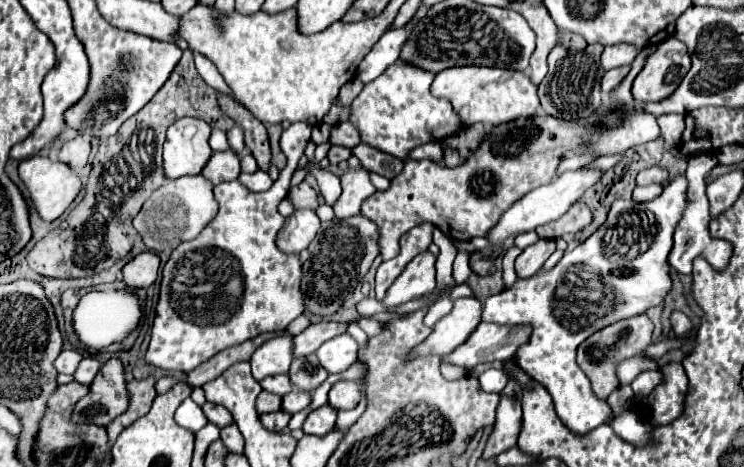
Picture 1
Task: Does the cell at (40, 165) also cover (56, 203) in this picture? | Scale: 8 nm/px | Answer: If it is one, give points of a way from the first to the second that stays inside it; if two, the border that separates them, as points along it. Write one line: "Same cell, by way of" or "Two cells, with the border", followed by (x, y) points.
Same cell, by way of (56, 184)

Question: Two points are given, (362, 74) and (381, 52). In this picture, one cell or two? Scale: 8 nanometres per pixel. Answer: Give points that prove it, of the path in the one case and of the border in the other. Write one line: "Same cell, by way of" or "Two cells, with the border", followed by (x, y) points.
Same cell, by way of (364, 75)

